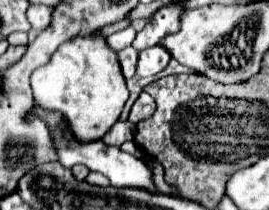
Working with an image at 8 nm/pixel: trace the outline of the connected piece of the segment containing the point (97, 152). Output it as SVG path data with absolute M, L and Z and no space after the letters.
M39 103L33 105L33 109L29 111L29 121L33 119L41 119L49 131L51 131L51 137L53 137L53 143L55 143L55 153L59 157L59 163L65 165L65 167L73 167L77 163L89 167L91 171L99 171L103 173L113 187L141 187L141 189L149 189L149 191L155 191L155 185L151 181L151 171L147 169L145 161L121 151L119 147L113 147L113 145L105 145L101 139L99 141L89 141L89 143L83 143L83 141L73 141L73 133L69 131L69 125L65 125L65 117L57 111L49 111L49 109L43 109Z

